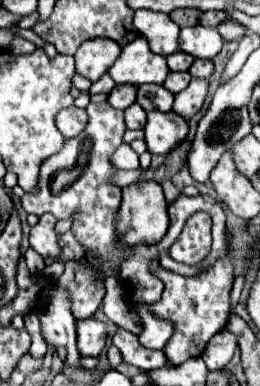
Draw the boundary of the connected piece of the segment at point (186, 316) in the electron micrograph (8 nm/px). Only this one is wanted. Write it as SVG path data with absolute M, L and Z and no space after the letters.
M230 253L226 259L218 259L218 263L212 263L206 267L206 271L200 271L194 277L184 277L176 275L172 271L158 269L156 275L164 281L164 291L158 303L150 305L150 311L158 315L158 319L166 319L174 323L174 335L164 347L164 353L172 365L182 365L186 359L200 357L206 343L226 327L230 311L232 311L232 301L230 301L230 291L234 283L234 267L232 267L232 257Z

